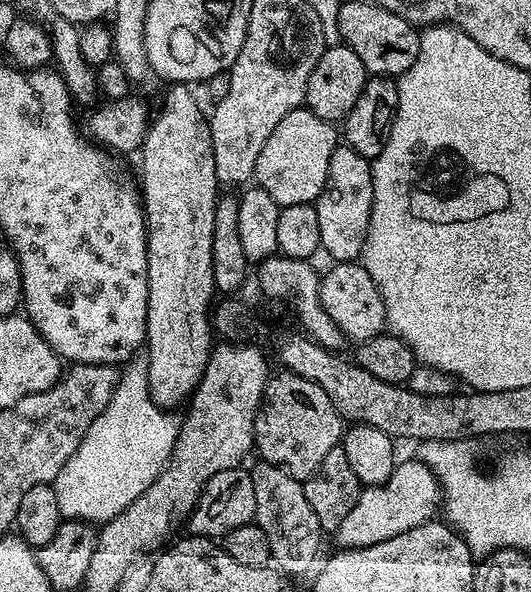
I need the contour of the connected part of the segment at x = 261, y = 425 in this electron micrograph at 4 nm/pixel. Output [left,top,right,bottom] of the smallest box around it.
[253,370,343,481]

